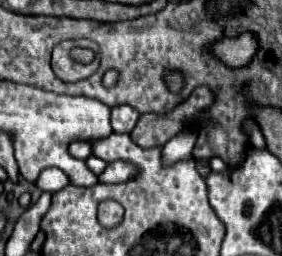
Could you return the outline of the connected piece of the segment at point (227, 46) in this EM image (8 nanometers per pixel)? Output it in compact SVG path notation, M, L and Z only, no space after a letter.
M240 34L236 38L224 38L222 42L216 42L212 46L212 52L222 58L224 64L230 68L240 68L246 66L254 52L258 50L258 42L252 34Z

